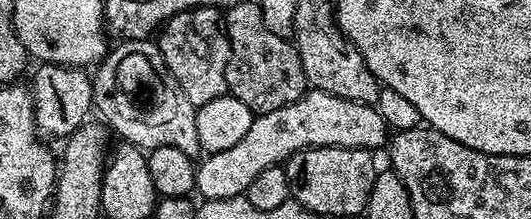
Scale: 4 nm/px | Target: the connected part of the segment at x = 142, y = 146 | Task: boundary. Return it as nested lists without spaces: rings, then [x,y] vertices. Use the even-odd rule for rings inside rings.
[[[122,40],[106,52],[97,71],[91,77],[93,109],[102,113],[100,116],[108,128],[125,140],[122,142],[142,151],[155,147],[179,147],[179,151],[188,157],[197,159],[202,156],[199,130],[195,127],[197,106],[183,95],[179,83],[175,83],[175,75],[171,75],[165,66],[156,40]]]

